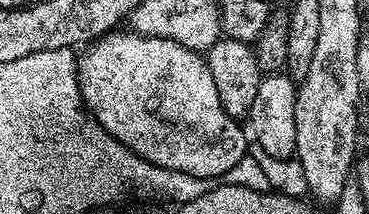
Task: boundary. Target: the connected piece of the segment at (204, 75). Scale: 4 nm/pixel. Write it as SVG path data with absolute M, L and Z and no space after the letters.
M114 30L92 41L82 51L86 52L80 53L77 85L85 111L105 133L155 166L210 178L219 178L231 170L231 166L247 154L247 132L237 125L240 123L229 116L227 110L223 110L206 57L167 38L138 36L132 30L121 31Z

